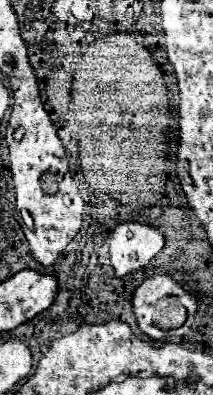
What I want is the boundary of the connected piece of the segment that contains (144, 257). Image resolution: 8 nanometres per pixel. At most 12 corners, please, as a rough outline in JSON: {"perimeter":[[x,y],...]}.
{"perimeter":[[123,222],[111,236],[111,264],[123,278],[165,244],[149,222]]}

